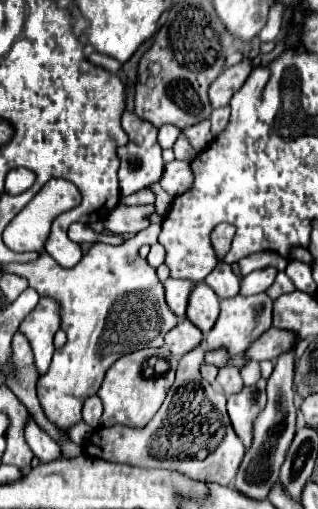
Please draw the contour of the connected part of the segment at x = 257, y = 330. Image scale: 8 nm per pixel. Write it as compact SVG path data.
M261 292L261 294L253 294L253 296L233 296L227 300L221 300L221 314L217 318L217 324L213 326L213 330L207 334L205 342L209 346L209 350L221 348L225 346L229 350L229 360L231 364L235 364L237 368L241 368L245 362L249 362L245 358L245 350L265 332L271 328L271 314L273 314L273 300Z

